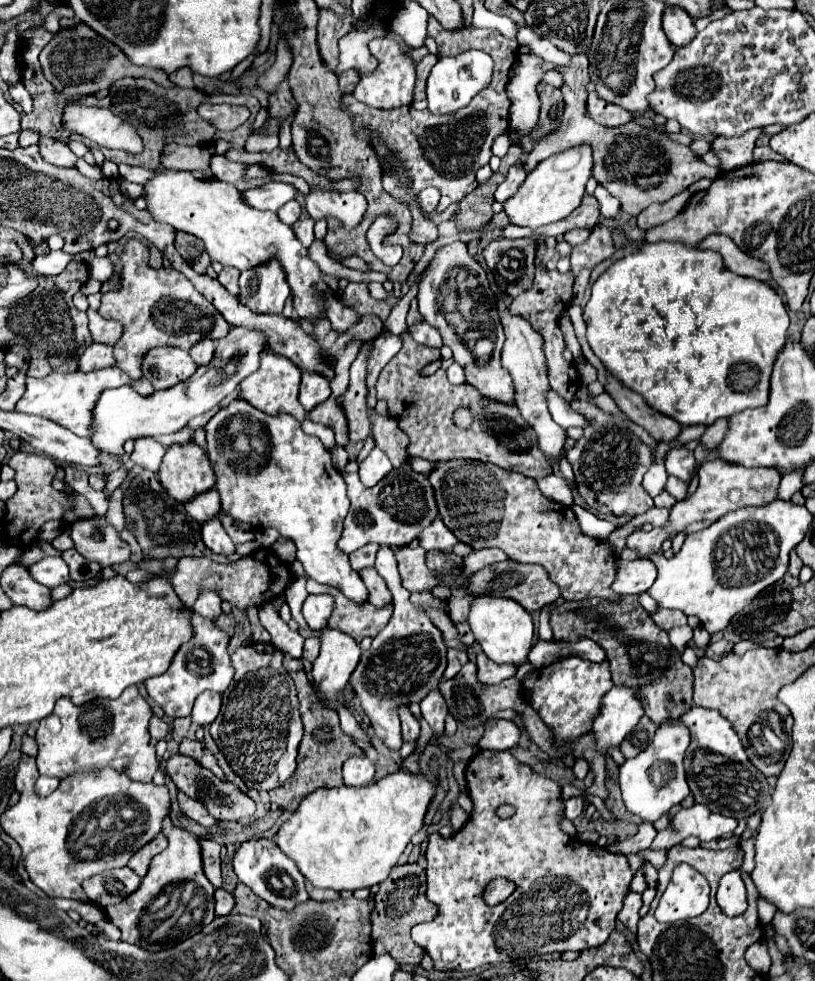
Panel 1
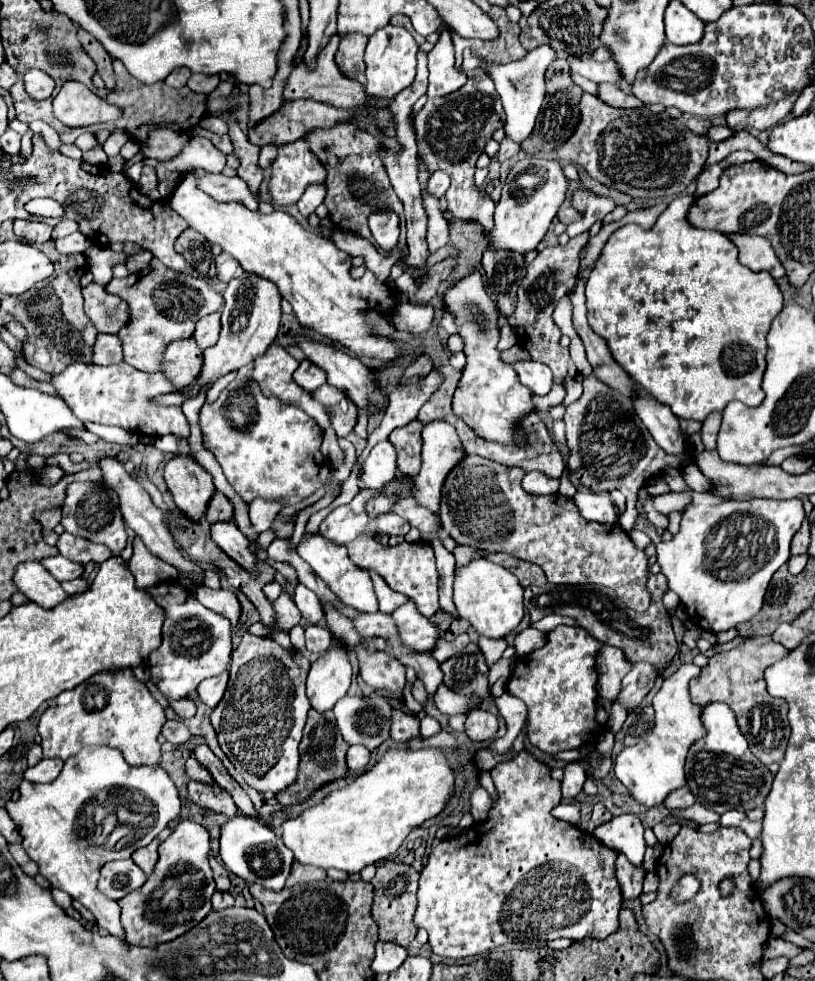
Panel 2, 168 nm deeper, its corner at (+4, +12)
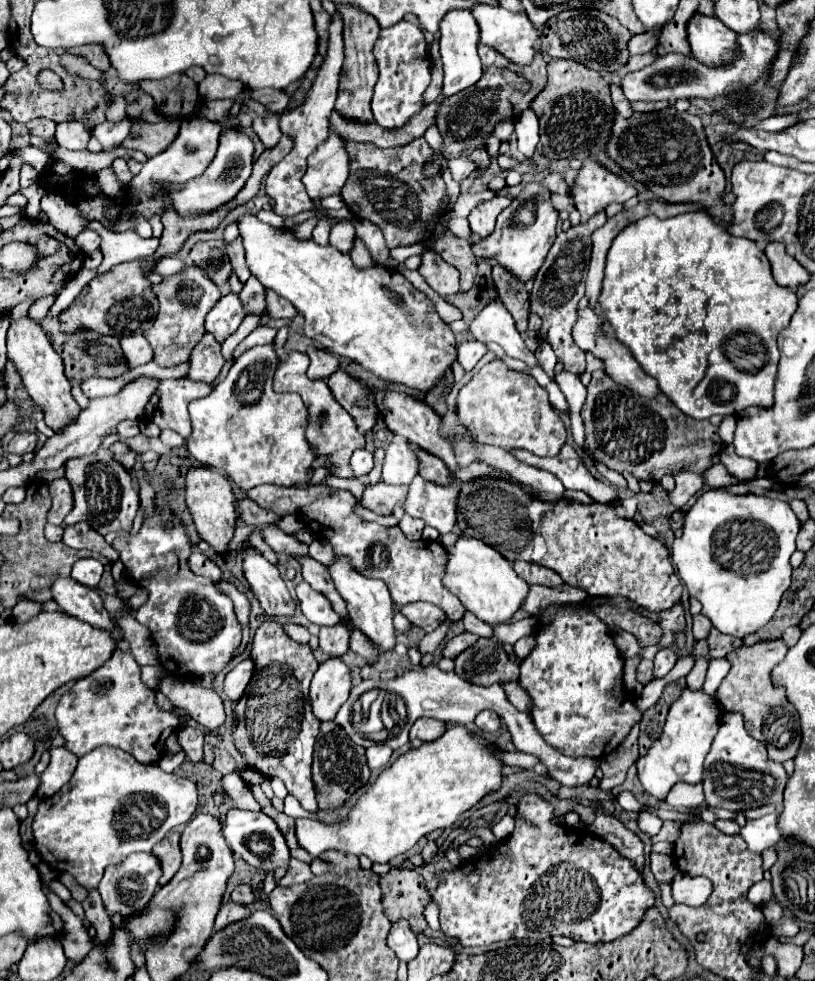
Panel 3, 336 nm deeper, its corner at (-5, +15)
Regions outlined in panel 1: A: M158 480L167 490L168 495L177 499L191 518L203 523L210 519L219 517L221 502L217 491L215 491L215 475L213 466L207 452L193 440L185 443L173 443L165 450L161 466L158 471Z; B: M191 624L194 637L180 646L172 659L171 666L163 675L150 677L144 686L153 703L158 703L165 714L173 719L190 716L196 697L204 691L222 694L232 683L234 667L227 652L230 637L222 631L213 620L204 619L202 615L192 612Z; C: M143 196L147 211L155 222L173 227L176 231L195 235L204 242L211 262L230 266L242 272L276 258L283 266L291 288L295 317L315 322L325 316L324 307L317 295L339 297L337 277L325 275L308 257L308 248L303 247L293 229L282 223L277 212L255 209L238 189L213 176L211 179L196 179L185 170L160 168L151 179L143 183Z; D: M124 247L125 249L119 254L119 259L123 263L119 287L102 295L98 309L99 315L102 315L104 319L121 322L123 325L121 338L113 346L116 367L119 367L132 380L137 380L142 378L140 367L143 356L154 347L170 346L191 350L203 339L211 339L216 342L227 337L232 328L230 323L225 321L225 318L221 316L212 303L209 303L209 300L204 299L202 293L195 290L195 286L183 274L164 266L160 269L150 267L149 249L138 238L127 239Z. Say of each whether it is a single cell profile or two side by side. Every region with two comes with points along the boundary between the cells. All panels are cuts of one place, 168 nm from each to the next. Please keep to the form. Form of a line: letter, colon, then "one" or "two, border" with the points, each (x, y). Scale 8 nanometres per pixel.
A: two, border (213, 488), (211, 487), (208, 490), (195, 494), (182, 503)
B: one
C: one
D: one

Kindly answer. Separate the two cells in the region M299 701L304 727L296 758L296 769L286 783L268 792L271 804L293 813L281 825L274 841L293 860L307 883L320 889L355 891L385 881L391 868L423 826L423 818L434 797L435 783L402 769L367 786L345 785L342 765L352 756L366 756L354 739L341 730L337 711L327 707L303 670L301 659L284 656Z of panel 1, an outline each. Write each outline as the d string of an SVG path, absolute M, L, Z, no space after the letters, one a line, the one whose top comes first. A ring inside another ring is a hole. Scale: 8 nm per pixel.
M285 655L283 666L295 682L304 735L299 744L294 774L291 775L290 779L287 779L286 783L274 787L268 794L271 797L271 804L277 805L281 812L294 813L305 796L312 794L312 791L321 787L331 788L344 785L342 778L343 763L352 756L366 756L366 751L360 750L354 743L354 739L348 737L341 730L340 717L337 711L327 707L323 700L319 698L314 684L311 684L307 679L302 660Z
M401 769L367 786L321 787L305 796L299 808L281 825L274 841L287 858L295 862L306 882L316 888L353 892L362 887L373 887L387 879L413 835L423 826L425 812L436 792L434 785L426 777Z

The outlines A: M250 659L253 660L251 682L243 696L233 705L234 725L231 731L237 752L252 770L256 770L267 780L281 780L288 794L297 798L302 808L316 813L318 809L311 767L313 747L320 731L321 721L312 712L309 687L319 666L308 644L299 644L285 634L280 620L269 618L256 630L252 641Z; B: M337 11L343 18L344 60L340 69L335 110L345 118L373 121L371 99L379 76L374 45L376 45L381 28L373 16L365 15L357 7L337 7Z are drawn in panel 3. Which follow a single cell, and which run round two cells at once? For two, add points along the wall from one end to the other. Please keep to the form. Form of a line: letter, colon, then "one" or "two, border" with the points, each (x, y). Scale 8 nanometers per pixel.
A: one
B: one

